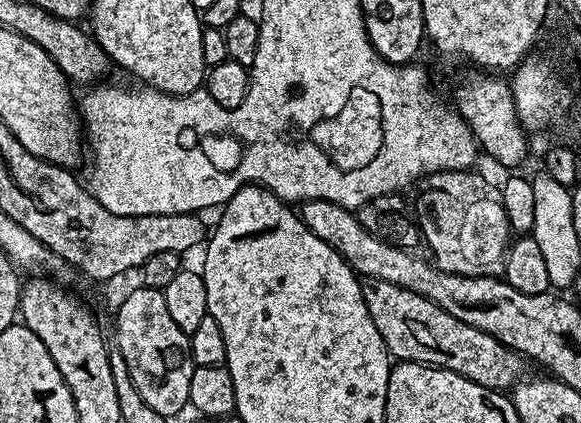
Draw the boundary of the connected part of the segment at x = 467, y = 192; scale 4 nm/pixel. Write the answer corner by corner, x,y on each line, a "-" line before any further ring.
442,170
427,175
426,185
416,198
416,222
423,241
432,250
438,270
466,278
499,277
505,273
506,252
512,238
507,213
504,212
501,187
476,173
476,170

